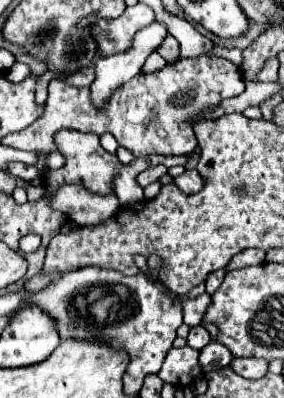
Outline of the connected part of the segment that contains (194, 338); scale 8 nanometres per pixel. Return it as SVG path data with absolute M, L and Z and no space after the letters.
M201 325L191 327L189 337L187 337L187 345L189 345L191 349L201 351L201 349L203 349L203 347L205 347L209 341L211 341L211 335L209 335L209 331L207 331L205 327L201 327Z

